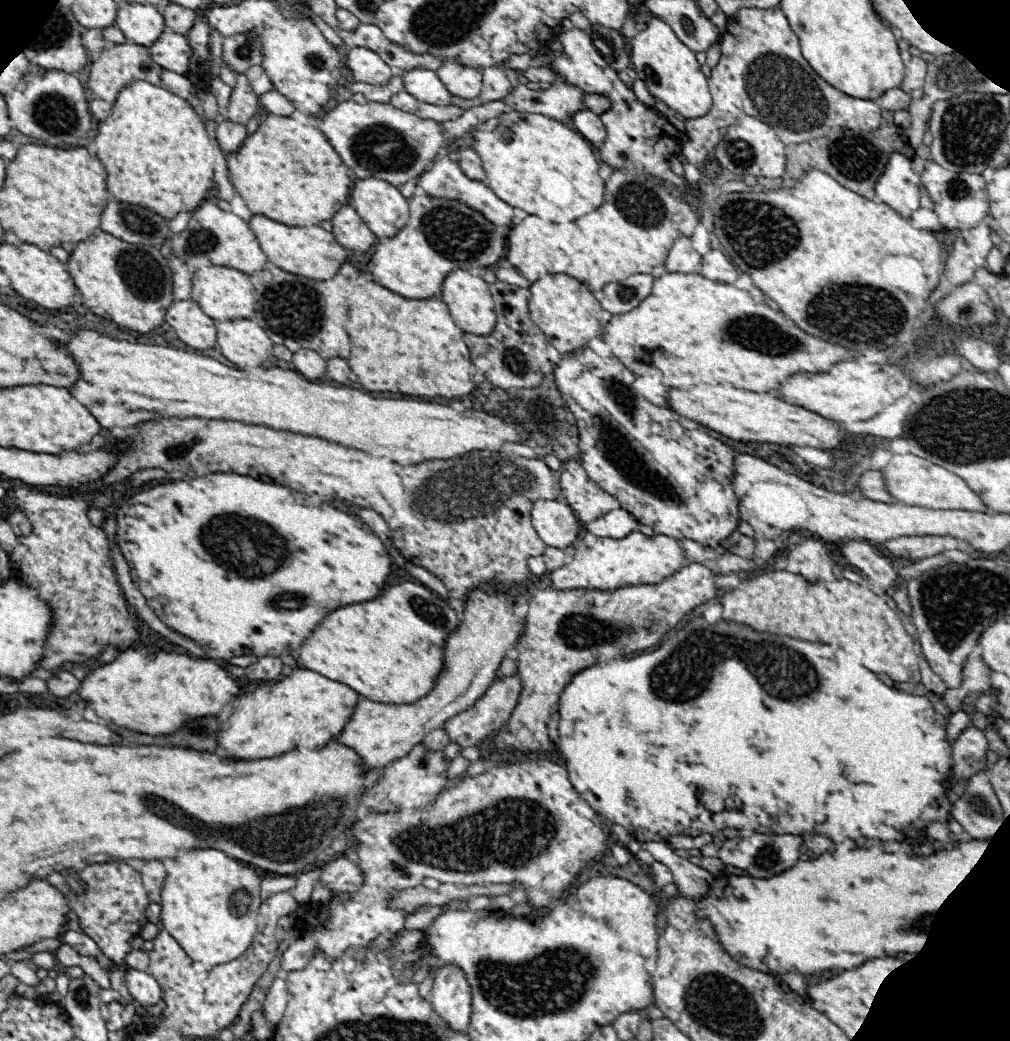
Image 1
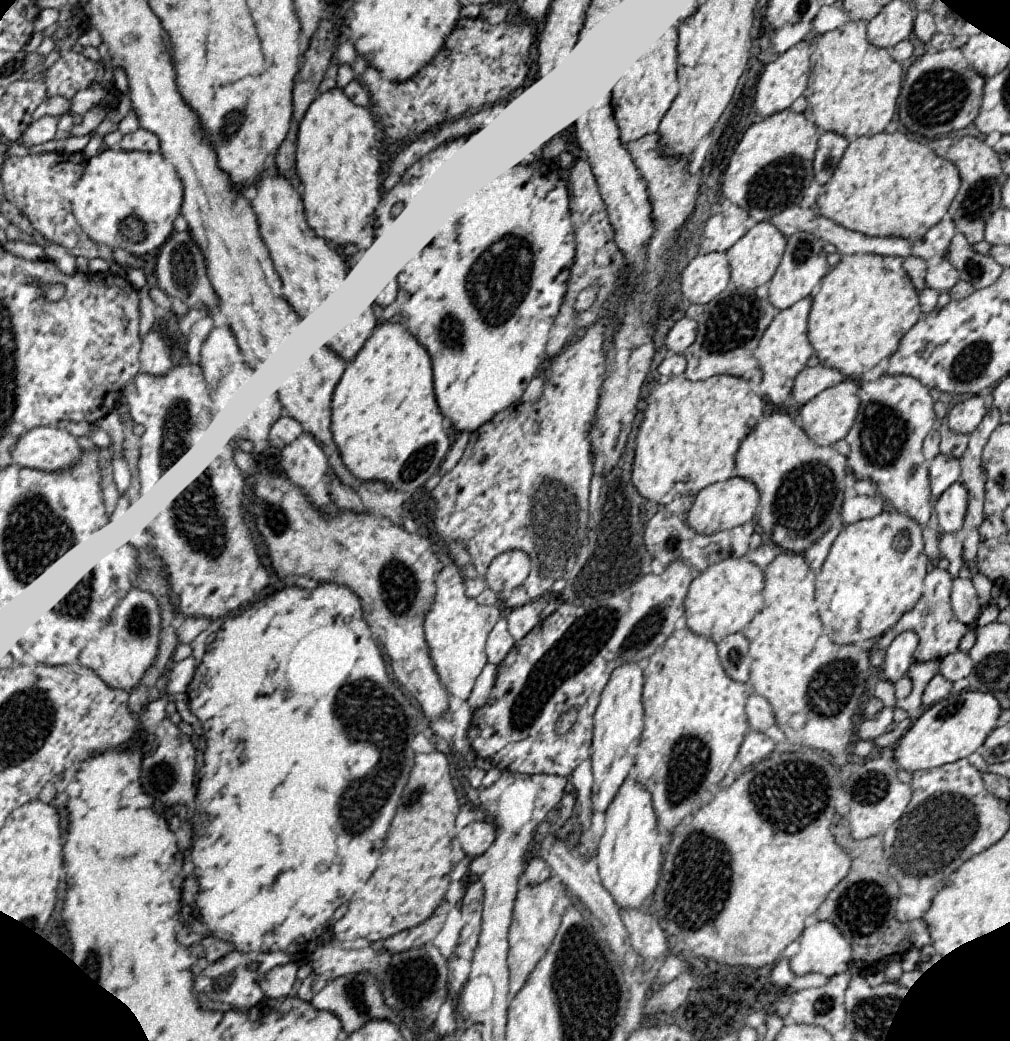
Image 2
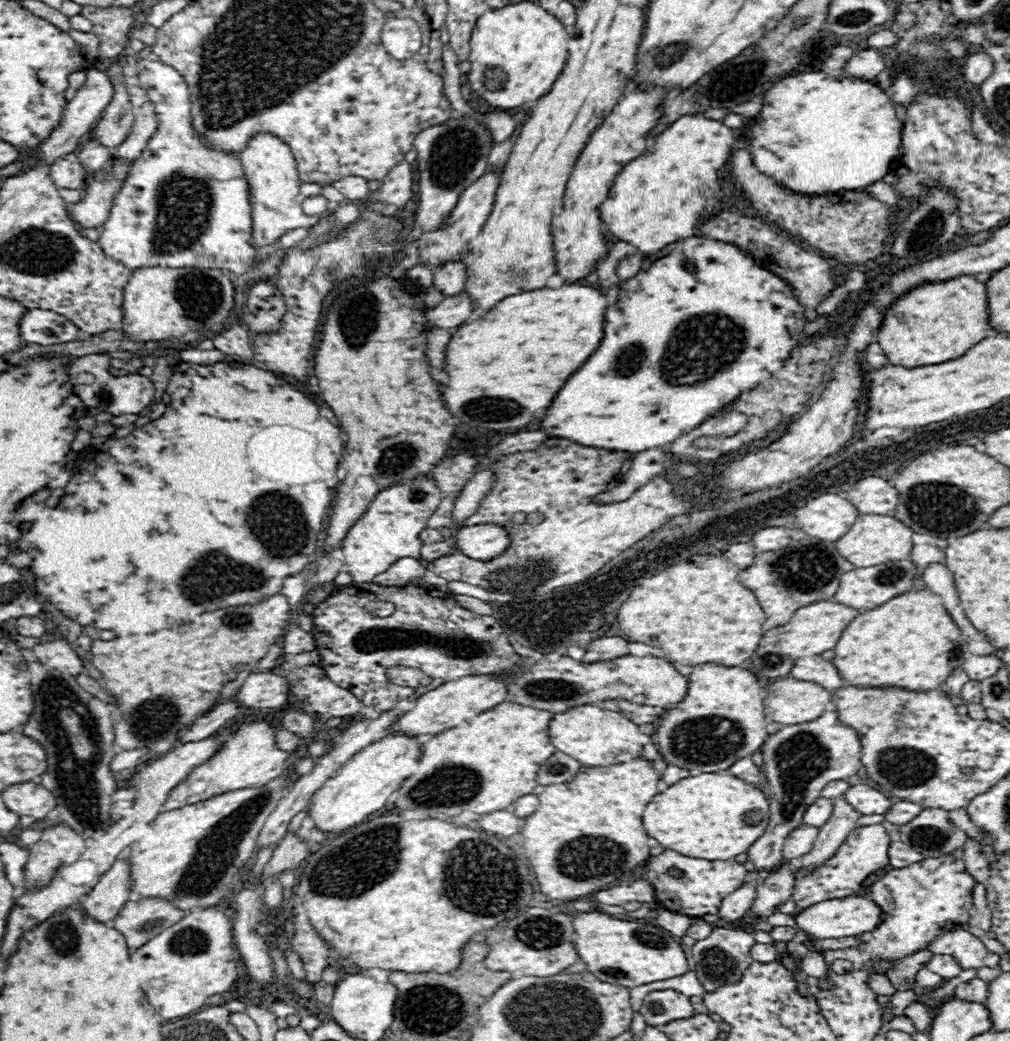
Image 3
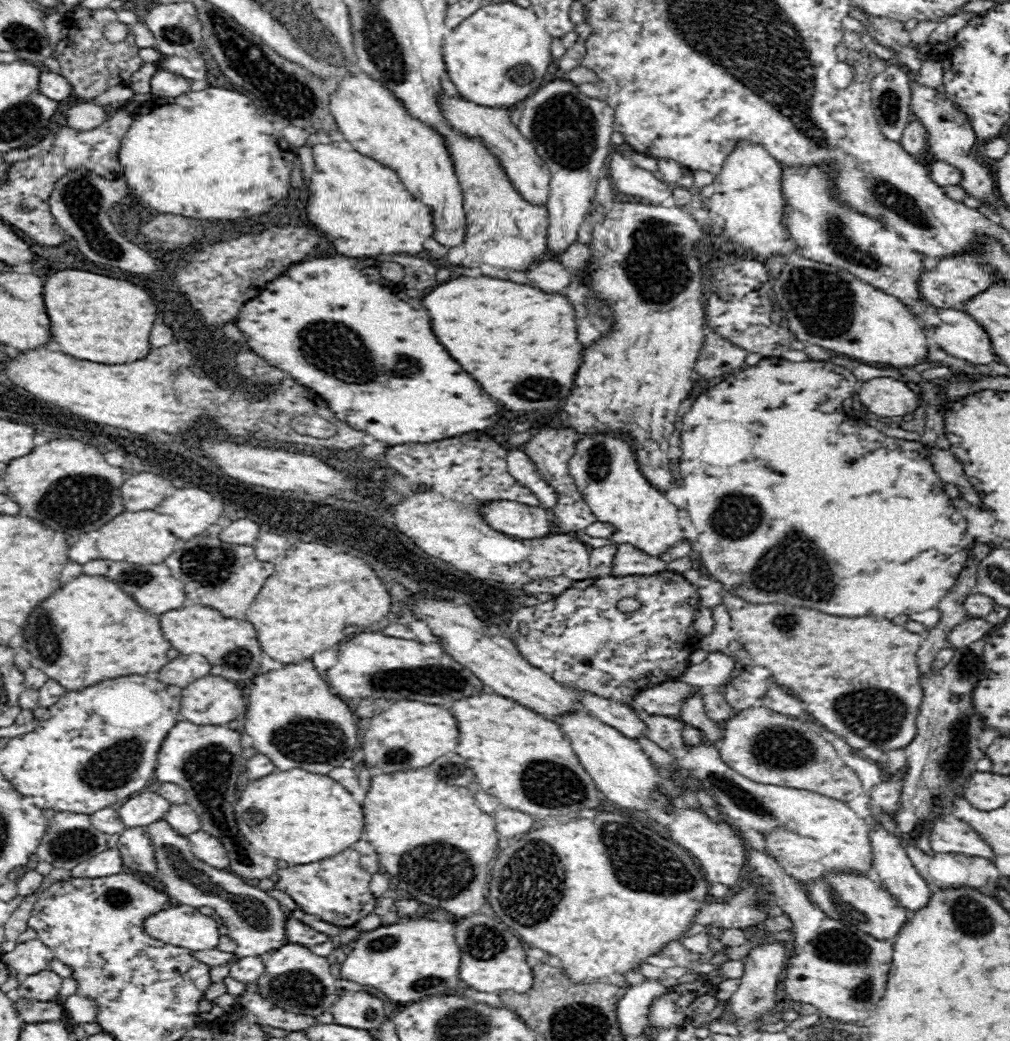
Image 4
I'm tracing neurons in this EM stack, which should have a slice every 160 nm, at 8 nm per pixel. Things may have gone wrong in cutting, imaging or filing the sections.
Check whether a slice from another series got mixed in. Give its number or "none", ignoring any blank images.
none

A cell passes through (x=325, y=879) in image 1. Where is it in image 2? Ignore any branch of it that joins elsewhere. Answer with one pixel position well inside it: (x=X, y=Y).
(x=156, y=359)

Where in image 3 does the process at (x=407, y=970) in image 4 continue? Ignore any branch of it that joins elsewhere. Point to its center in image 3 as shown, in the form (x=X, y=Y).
(x=629, y=953)

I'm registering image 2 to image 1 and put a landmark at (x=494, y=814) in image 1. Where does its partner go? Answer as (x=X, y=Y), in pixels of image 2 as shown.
(x=222, y=505)

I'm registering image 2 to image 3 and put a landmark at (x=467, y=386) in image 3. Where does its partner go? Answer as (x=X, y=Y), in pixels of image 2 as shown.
(x=372, y=469)

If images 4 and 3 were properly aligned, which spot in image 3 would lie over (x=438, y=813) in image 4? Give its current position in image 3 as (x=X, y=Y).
(x=577, y=810)

